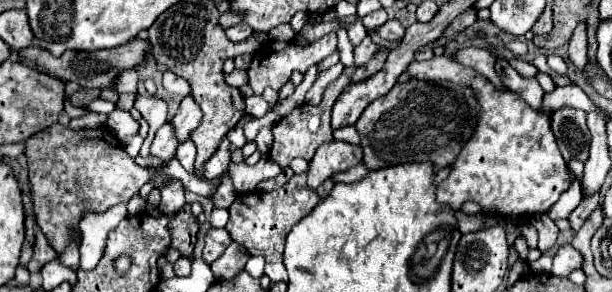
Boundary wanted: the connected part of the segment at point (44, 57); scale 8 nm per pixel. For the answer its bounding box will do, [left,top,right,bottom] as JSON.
[19,39,149,89]

